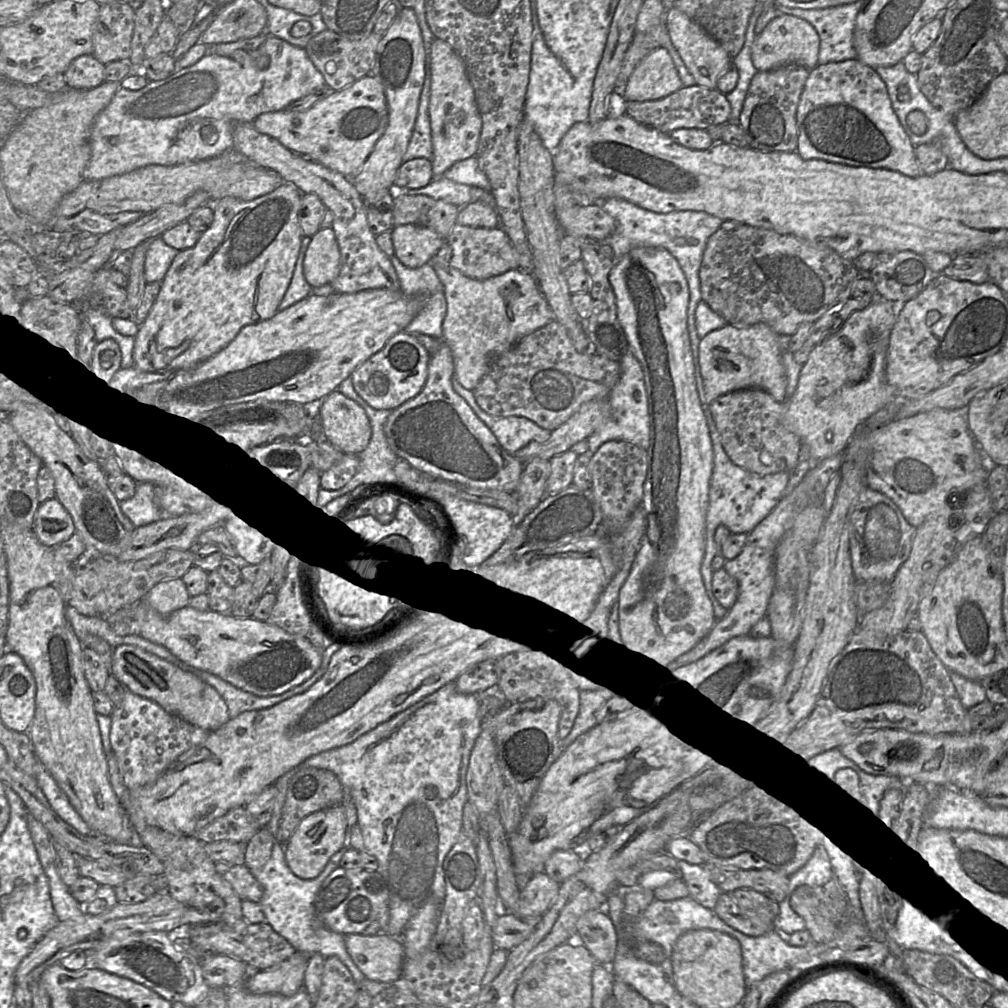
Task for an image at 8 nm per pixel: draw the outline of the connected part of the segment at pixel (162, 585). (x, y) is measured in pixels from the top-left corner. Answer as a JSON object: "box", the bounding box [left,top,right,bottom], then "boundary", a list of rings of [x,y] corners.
{"box":[144,577,190,616],"boundary":[[[181,577],[161,581],[146,594],[144,600],[159,614],[167,616],[188,606],[190,598]]]}

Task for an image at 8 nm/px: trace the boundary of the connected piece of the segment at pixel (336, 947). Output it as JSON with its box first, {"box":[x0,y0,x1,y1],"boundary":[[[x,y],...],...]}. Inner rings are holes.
{"box":[250,841,365,984],"boundary":[[[275,841],[271,857],[267,863],[259,869],[250,871],[263,887],[263,896],[259,903],[266,922],[286,939],[296,951],[306,954],[319,953],[324,957],[337,957],[349,969],[356,984],[361,984],[365,976],[347,952],[344,935],[331,931],[317,919],[314,904],[322,882],[333,870],[339,867],[340,859],[349,847],[349,845],[345,845],[336,852],[316,878],[301,879],[287,865],[284,852],[285,844]]]}

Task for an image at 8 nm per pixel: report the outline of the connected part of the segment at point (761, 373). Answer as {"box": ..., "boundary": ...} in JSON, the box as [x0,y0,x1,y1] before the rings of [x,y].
{"box":[698,322,787,405],"boundary":[[[760,322],[745,327],[726,323],[701,338],[698,363],[706,405],[721,395],[744,389],[762,389],[777,402],[785,402],[787,379],[779,336],[769,325]]]}

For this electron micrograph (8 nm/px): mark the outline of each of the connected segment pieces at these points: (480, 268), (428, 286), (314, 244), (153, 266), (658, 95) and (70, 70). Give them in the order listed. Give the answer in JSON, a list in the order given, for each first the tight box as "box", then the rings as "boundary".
[{"box":[446,223,519,280],"boundary":[[[455,223],[446,242],[452,250],[449,265],[469,278],[486,280],[519,268],[519,255],[508,235],[500,226],[496,228],[474,228]]]},{"box":[390,255,447,339],"boundary":[[[394,255],[390,258],[401,284],[401,291],[407,296],[422,300],[422,307],[405,329],[409,334],[424,334],[442,339],[442,324],[447,312],[444,287],[432,264],[419,268],[404,266]]]},{"box":[305,229,340,288],"boundary":[[[320,229],[312,237],[305,254],[305,280],[312,288],[330,284],[340,272],[340,263],[340,250],[333,229]]]},{"box":[144,237,178,283],"boundary":[[[155,237],[149,241],[144,263],[146,282],[161,283],[178,252],[177,249],[168,246],[161,237]]]},{"box":[623,47,682,101],"boundary":[[[659,47],[650,52],[629,77],[623,97],[626,101],[658,100],[682,87],[675,64],[668,50]]]},{"box":[64,54,105,89],"boundary":[[[93,54],[75,58],[64,72],[65,82],[73,89],[92,89],[104,83],[105,65]]]}]

